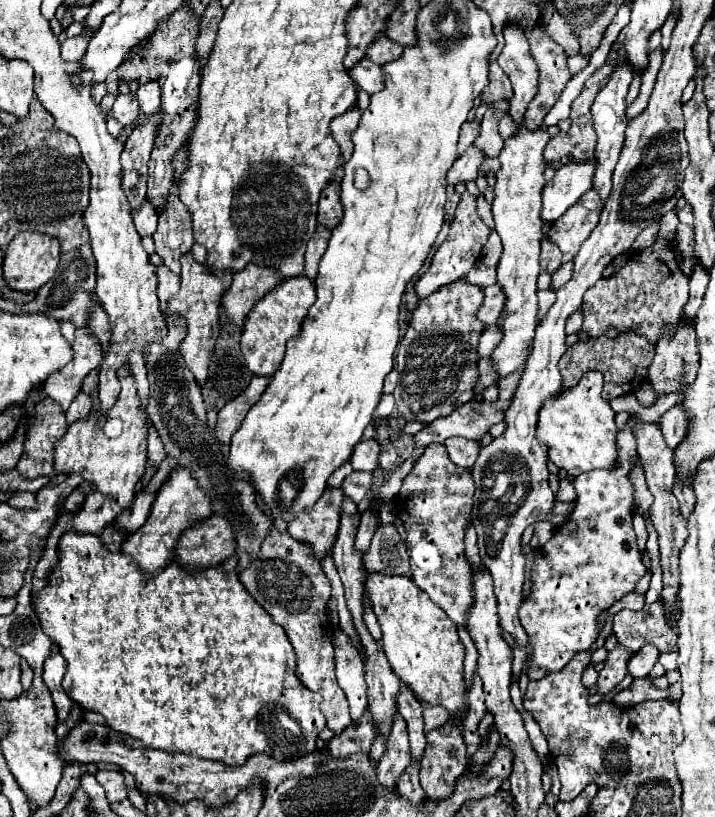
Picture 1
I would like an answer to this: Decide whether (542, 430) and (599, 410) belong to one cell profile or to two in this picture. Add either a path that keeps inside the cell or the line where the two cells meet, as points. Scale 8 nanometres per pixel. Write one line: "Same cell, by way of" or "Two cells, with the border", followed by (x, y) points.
Same cell, by way of (566, 430), (589, 424)

